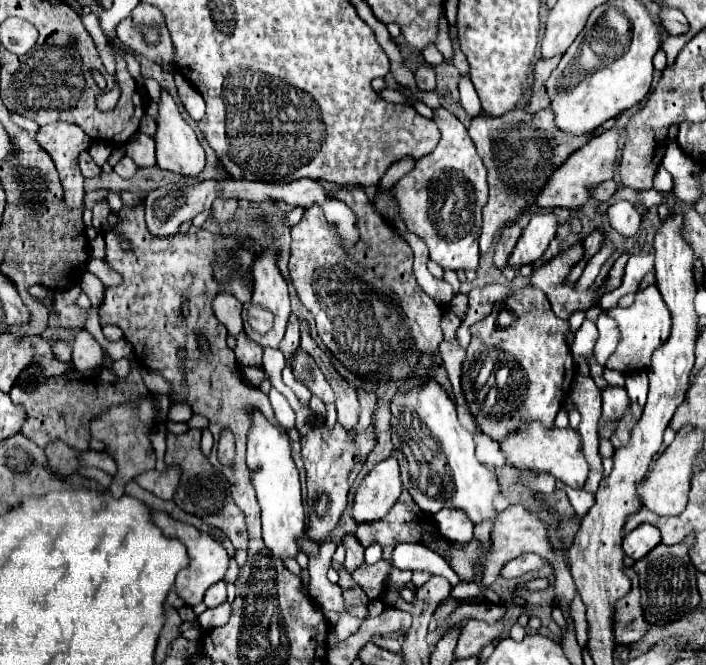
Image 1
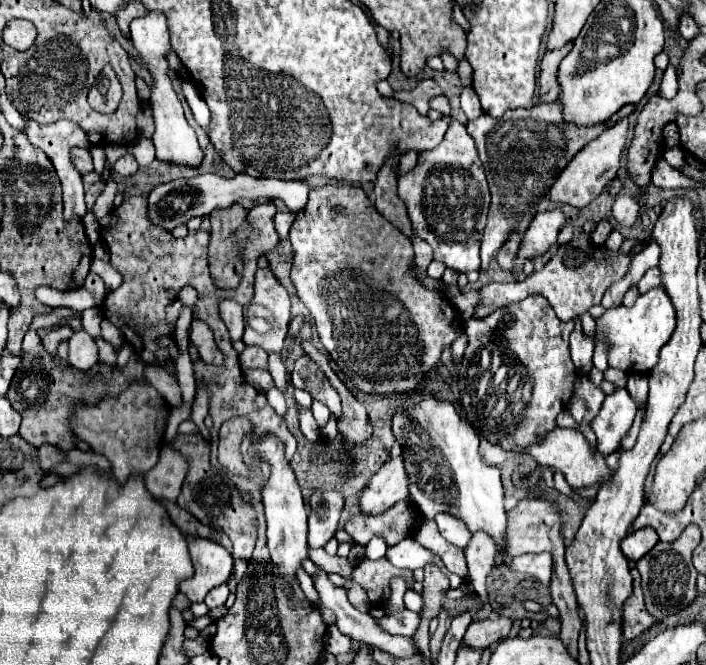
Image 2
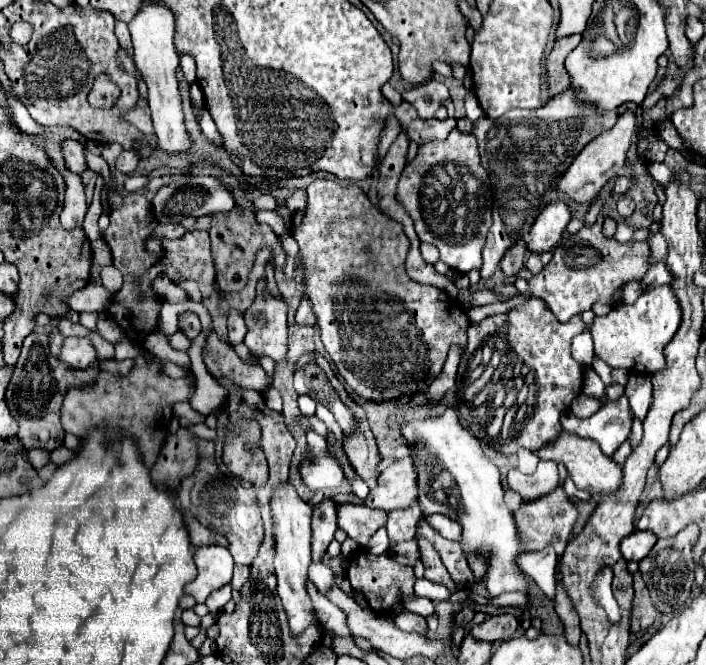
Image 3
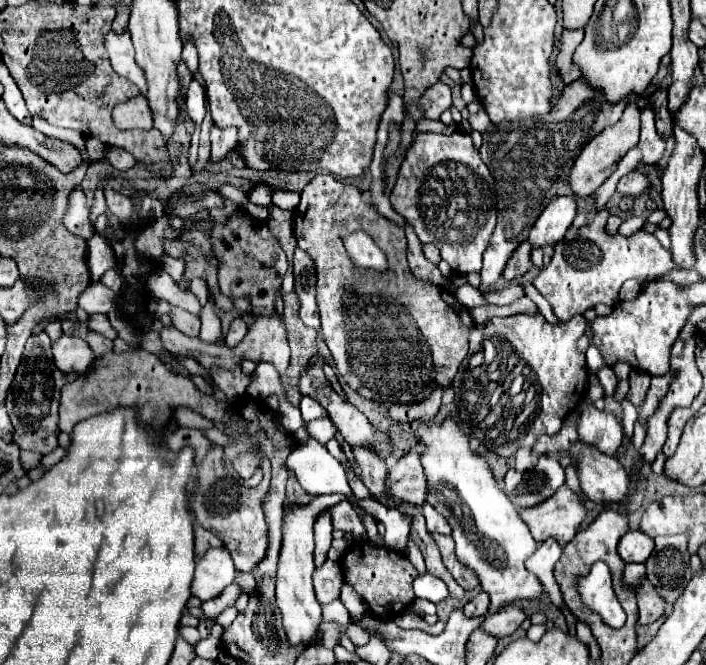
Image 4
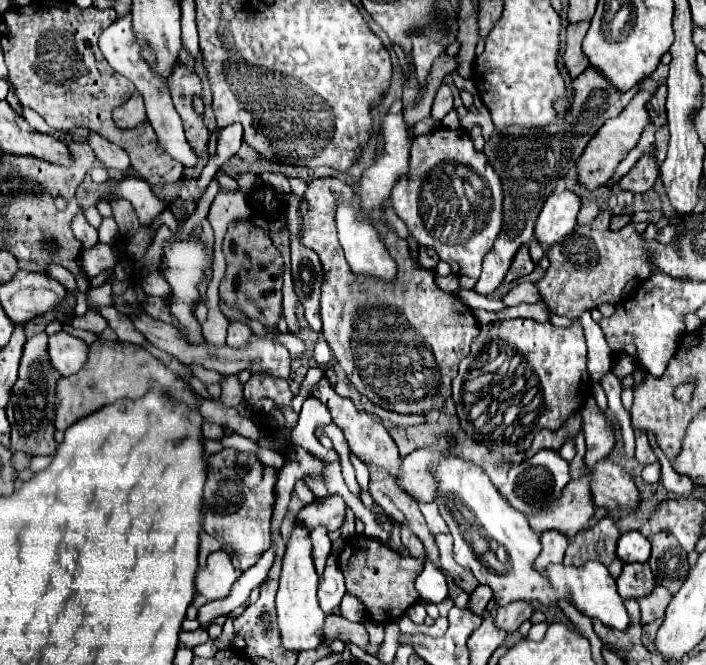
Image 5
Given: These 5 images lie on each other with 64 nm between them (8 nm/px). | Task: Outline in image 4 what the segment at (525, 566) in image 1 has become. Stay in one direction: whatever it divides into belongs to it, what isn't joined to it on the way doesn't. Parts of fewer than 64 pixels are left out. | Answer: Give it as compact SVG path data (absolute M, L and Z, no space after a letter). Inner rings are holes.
M548 538L548 540L544 540L544 542L538 546L536 554L526 560L526 568L528 568L532 574L538 576L538 580L544 584L546 592L550 594L550 600L552 600L558 608L564 606L562 594L552 594L552 590L550 590L552 586L550 586L550 584L556 584L556 582L554 582L554 564L560 560L560 556L562 556L562 546L560 546L554 538Z

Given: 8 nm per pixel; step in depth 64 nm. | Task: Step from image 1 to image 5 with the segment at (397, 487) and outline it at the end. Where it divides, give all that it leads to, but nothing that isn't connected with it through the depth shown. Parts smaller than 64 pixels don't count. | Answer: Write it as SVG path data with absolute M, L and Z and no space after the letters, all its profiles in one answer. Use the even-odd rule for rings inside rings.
M420 448L420 450L414 450L412 454L404 456L402 458L402 474L398 478L400 488L406 490L410 496L414 496L418 502L434 502L436 492L438 492L438 484L430 472L430 466L436 466L442 458L444 458L442 452L430 452L430 448Z

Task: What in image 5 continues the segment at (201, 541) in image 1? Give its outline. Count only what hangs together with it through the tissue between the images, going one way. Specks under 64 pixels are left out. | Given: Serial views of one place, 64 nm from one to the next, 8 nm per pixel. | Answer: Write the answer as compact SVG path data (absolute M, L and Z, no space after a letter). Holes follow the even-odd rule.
M224 550L212 552L204 570L196 574L196 590L208 600L226 598L236 582L238 572L234 570L230 556Z

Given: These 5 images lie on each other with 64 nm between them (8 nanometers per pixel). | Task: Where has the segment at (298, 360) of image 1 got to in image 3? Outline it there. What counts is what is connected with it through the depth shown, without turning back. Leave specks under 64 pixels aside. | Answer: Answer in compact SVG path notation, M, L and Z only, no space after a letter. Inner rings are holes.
M316 362L306 364L304 368L298 368L294 374L294 388L298 394L312 396L318 404L324 404L344 430L344 434L352 434L356 426L356 416L348 412L348 406L342 404L340 396L332 388L332 384L326 380L326 374L318 368Z

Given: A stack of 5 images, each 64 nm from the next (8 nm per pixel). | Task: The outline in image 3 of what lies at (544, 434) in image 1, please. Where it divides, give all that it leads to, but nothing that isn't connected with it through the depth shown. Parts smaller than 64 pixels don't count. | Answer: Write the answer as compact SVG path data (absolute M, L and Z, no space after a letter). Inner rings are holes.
M562 432L554 440L554 444L540 448L538 450L538 456L542 460L562 462L566 466L568 474L572 476L574 484L578 486L578 490L586 490L592 496L596 496L596 494L612 494L612 492L618 492L620 490L620 484L622 484L622 478L624 478L622 466L616 464L612 458L604 456L604 452L598 448L598 444L594 440L586 440L586 438L580 438L576 434Z

